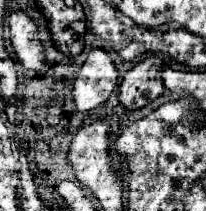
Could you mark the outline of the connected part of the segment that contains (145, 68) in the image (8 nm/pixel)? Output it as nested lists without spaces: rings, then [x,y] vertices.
[[[147,57],[139,61],[131,71],[125,73],[119,85],[119,103],[125,109],[141,109],[147,103],[155,101],[165,93],[161,83],[163,63],[155,57]]]

